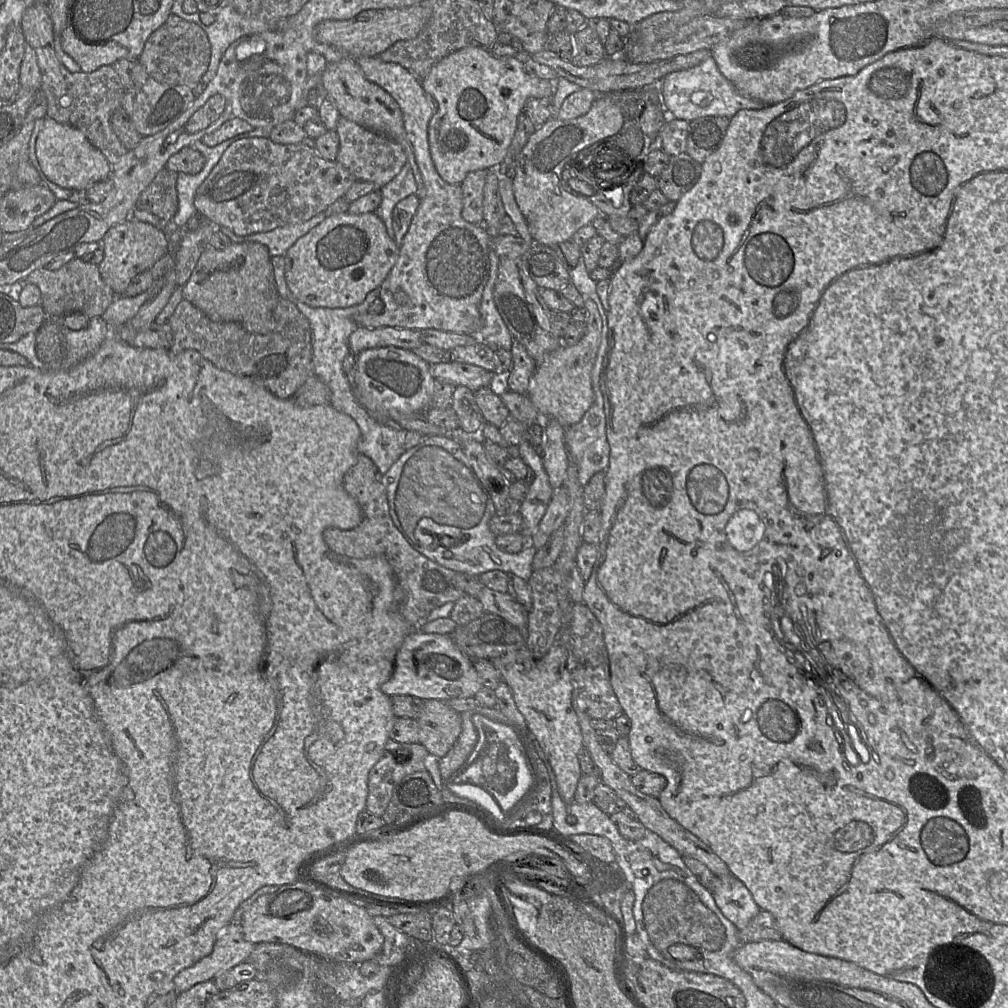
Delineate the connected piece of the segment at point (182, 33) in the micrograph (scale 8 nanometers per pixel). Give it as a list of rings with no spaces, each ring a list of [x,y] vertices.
[[[170,14],[166,23],[149,36],[138,58],[138,63],[157,82],[187,87],[192,91],[201,83],[210,61],[211,45],[205,31],[174,14]]]

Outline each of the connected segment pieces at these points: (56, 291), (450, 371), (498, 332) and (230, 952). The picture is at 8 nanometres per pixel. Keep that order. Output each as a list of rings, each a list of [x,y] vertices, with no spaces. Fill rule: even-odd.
[[[75,258],[64,266],[50,270],[36,269],[22,283],[31,283],[40,289],[41,303],[47,318],[59,318],[70,313],[81,313],[89,319],[101,317],[115,300],[112,289],[101,278],[98,265]]]
[[[452,361],[430,364],[430,372],[439,382],[447,382],[454,386],[465,386],[472,392],[482,387],[494,387],[495,383],[501,389],[506,389],[494,372],[473,364]]]
[[[490,248],[489,251],[489,260],[490,276],[484,288],[479,307],[483,326],[480,330],[470,336],[475,337],[477,342],[481,342],[493,349],[502,348],[511,351],[512,335],[505,325],[493,299],[493,291],[498,276],[500,257],[492,248]]]
[[[230,923],[218,933],[213,951],[193,966],[179,972],[174,984],[179,992],[197,983],[212,980],[218,974],[245,962],[255,948],[244,939],[240,924]]]

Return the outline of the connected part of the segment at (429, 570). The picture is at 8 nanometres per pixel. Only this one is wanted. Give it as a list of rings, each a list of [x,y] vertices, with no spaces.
[[[358,453],[356,463],[346,473],[343,484],[347,493],[361,507],[363,519],[351,530],[325,529],[323,539],[333,552],[342,556],[355,559],[385,557],[393,569],[399,590],[400,613],[412,627],[419,629],[423,623],[428,622],[426,618],[433,609],[447,602],[455,603],[466,593],[455,581],[457,572],[422,555],[395,526],[389,512],[387,491],[382,476],[372,459]]]

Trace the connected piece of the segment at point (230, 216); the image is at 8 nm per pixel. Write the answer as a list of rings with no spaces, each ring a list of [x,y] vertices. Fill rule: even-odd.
[[[247,137],[231,143],[208,177],[198,187],[194,206],[215,227],[226,227],[238,236],[270,232],[278,227],[303,223],[344,198],[355,177],[336,161],[321,157],[303,144],[277,144],[269,138]]]

